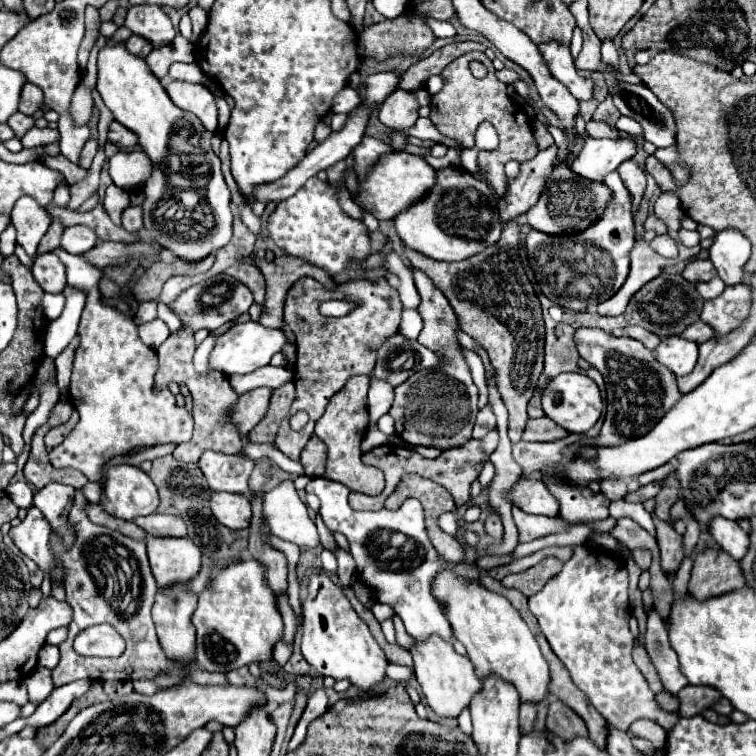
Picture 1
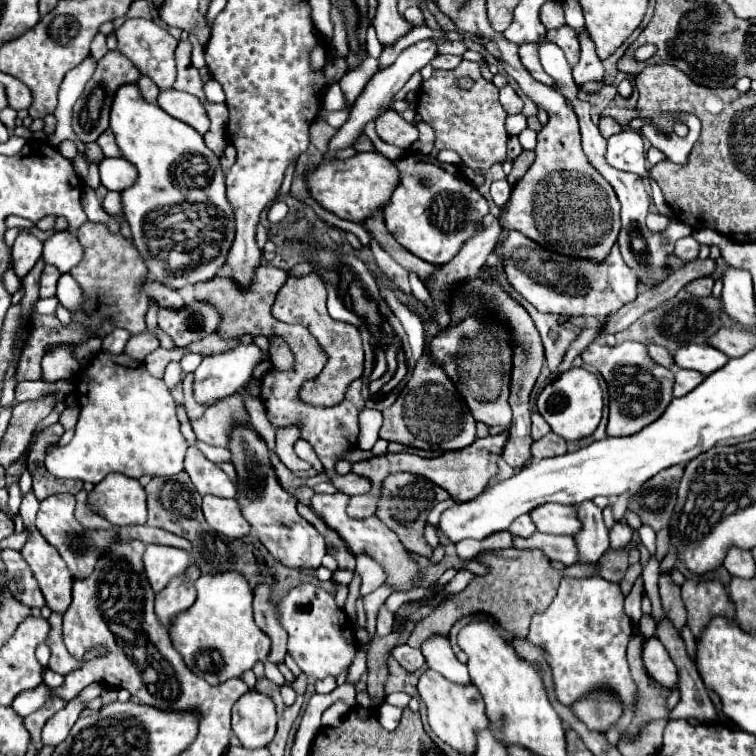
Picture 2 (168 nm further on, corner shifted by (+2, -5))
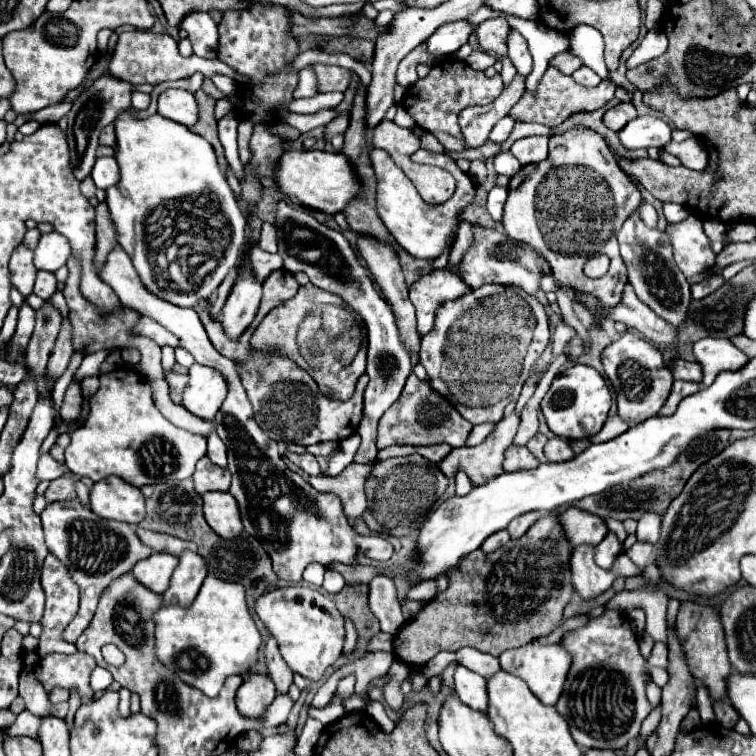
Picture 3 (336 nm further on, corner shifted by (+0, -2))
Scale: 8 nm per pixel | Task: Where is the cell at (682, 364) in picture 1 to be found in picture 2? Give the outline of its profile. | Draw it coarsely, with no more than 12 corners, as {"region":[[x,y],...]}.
{"region":[[709,344],[675,352],[679,368],[703,376],[723,368],[729,356]]}

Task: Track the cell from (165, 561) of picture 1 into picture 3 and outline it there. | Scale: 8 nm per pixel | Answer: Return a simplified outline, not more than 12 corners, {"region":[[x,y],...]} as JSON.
{"region":[[153,553],[133,567],[139,583],[155,593],[169,587],[177,557]]}

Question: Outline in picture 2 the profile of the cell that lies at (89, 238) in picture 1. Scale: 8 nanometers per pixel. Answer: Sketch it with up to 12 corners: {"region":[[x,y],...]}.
{"region":[[57,232],[43,242],[45,264],[61,274],[81,260],[77,236]]}

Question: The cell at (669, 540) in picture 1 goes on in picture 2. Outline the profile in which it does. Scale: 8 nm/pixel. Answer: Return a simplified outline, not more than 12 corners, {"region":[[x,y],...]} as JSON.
{"region":[[669,574],[659,578],[659,594],[665,616],[681,634],[685,626],[679,586]]}

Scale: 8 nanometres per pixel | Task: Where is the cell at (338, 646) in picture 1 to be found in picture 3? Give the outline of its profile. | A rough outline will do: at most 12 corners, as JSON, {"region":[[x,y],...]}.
{"region":[[281,587],[255,613],[293,673],[319,681],[345,621],[323,591]]}

